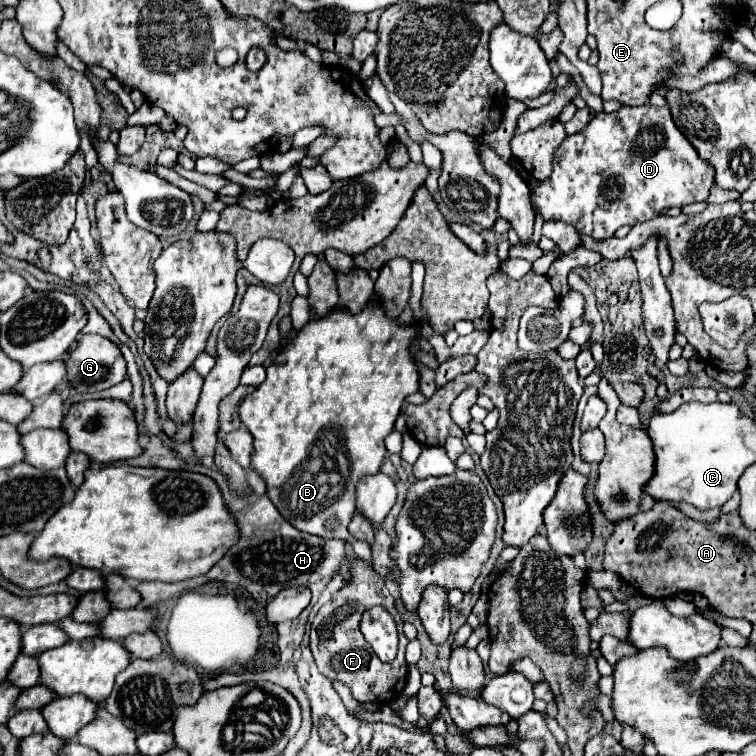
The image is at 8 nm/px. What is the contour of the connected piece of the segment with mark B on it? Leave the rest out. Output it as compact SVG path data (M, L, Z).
M375 294L367 300L367 304L353 314L347 306L339 306L333 308L327 316L311 320L305 328L301 328L297 332L297 336L285 344L271 366L267 366L267 378L261 386L257 386L257 390L247 396L239 408L239 416L241 422L249 428L249 432L253 434L253 466L257 472L261 472L265 484L267 484L267 496L271 498L271 502L277 506L277 510L281 512L281 516L285 516L285 520L289 520L297 530L301 532L309 532L309 534L317 534L321 538L341 538L347 540L351 538L351 534L347 532L347 524L355 512L355 484L359 482L361 476L365 474L375 474L381 466L381 460L385 456L385 444L383 438L393 430L395 420L401 414L401 406L405 402L405 398L409 394L419 392L419 370L417 370L417 358L411 352L411 346L415 342L421 340L421 326L415 320L409 320L405 326L401 326L397 322L397 318L389 318L385 308L381 308L379 300L375 298Z

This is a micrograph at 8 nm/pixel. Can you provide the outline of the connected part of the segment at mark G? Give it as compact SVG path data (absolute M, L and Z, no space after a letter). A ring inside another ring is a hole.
M83 334L77 340L77 346L73 348L67 364L67 380L77 388L77 392L99 392L105 388L111 388L119 384L125 378L127 364L117 344L113 344L109 338L97 336L97 334Z

